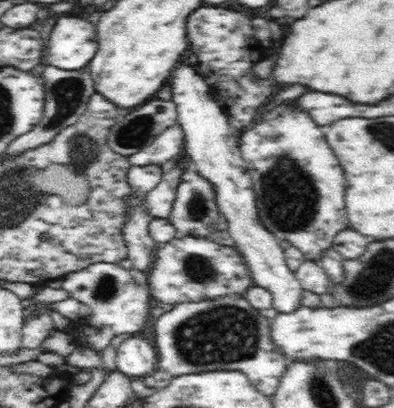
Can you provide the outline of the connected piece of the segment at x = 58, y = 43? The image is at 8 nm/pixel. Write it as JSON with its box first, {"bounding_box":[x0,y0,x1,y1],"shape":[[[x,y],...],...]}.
{"bounding_box":[44,16,98,71],"shape":[[[60,16],[52,28],[44,50],[44,65],[78,71],[94,58],[98,50],[96,26],[84,18]]]}

